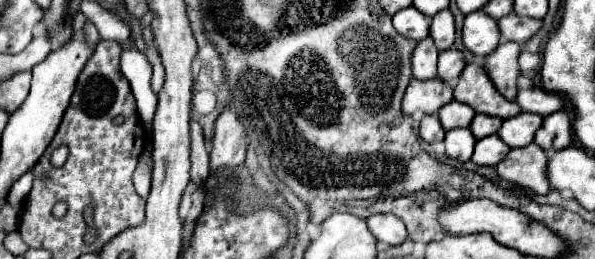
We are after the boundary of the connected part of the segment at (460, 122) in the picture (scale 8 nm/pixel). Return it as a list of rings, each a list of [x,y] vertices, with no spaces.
[[[452,101],[452,103],[444,105],[444,107],[438,111],[440,123],[444,125],[446,131],[456,129],[456,127],[470,127],[474,115],[476,115],[476,113],[472,111],[472,107],[464,105],[464,103],[460,103],[460,101]]]

